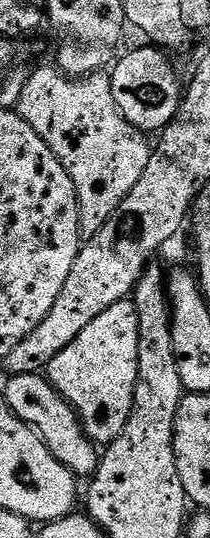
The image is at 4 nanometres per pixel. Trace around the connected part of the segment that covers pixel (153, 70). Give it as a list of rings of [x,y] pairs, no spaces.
[[[145,46],[128,52],[126,56],[123,54],[113,64],[109,72],[112,97],[116,97],[120,113],[137,131],[161,133],[166,130],[167,125],[177,119],[184,87],[183,84],[178,84],[178,75],[170,64],[171,56],[156,46]]]

